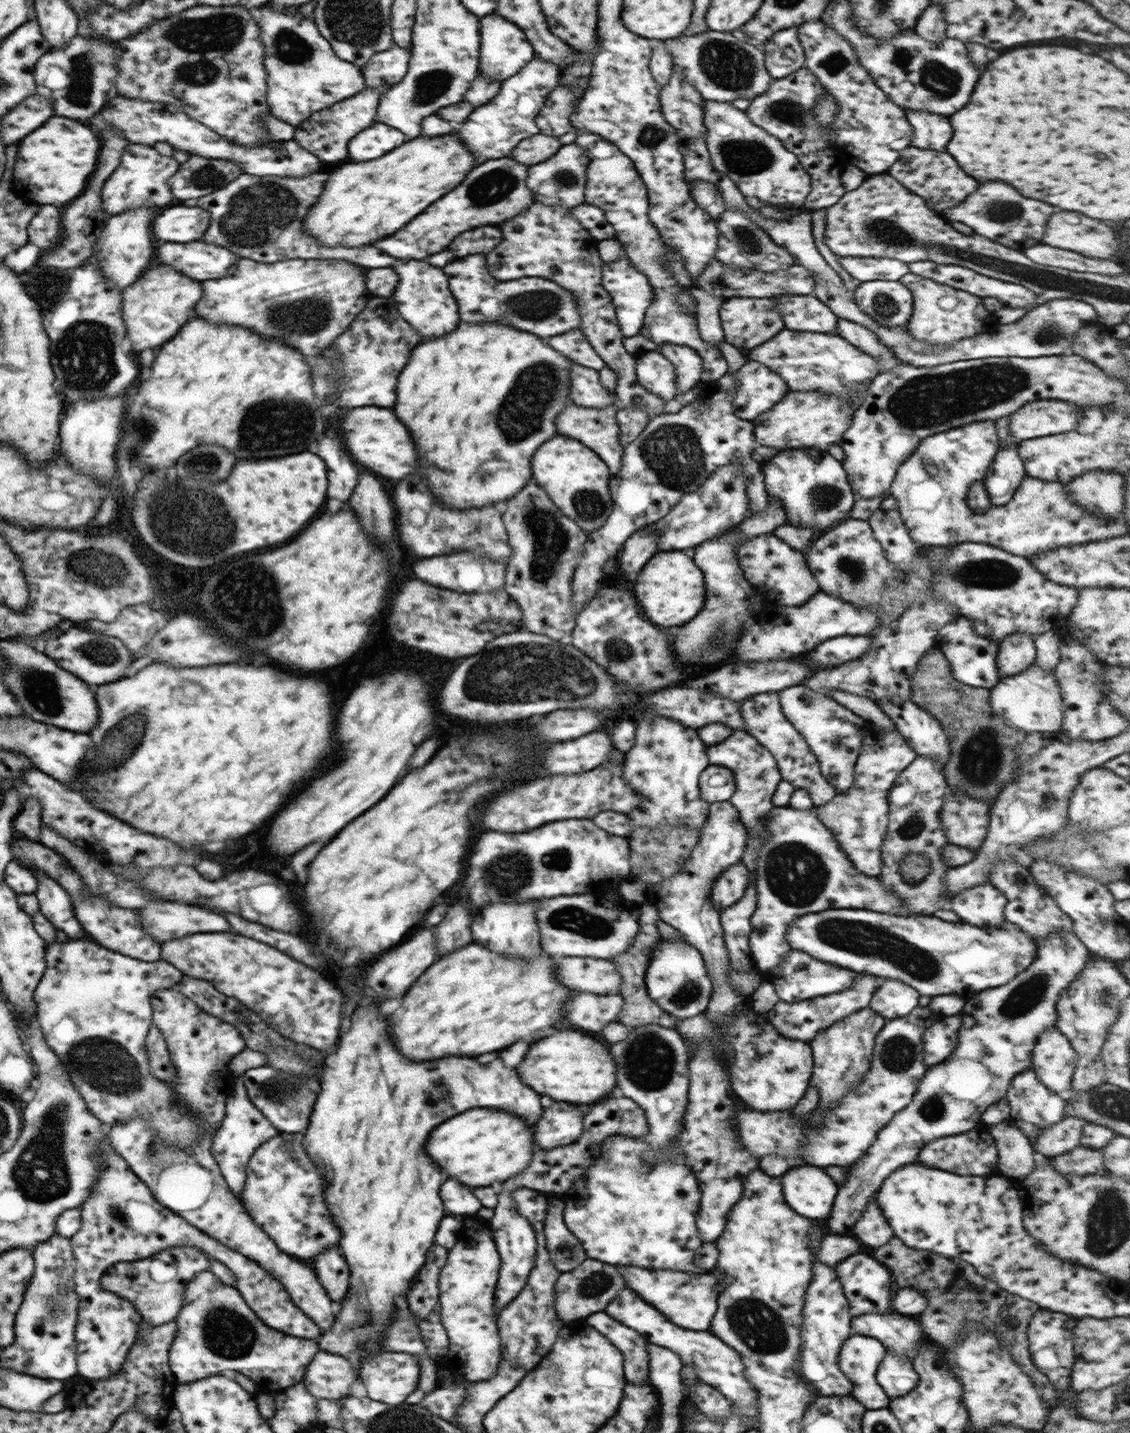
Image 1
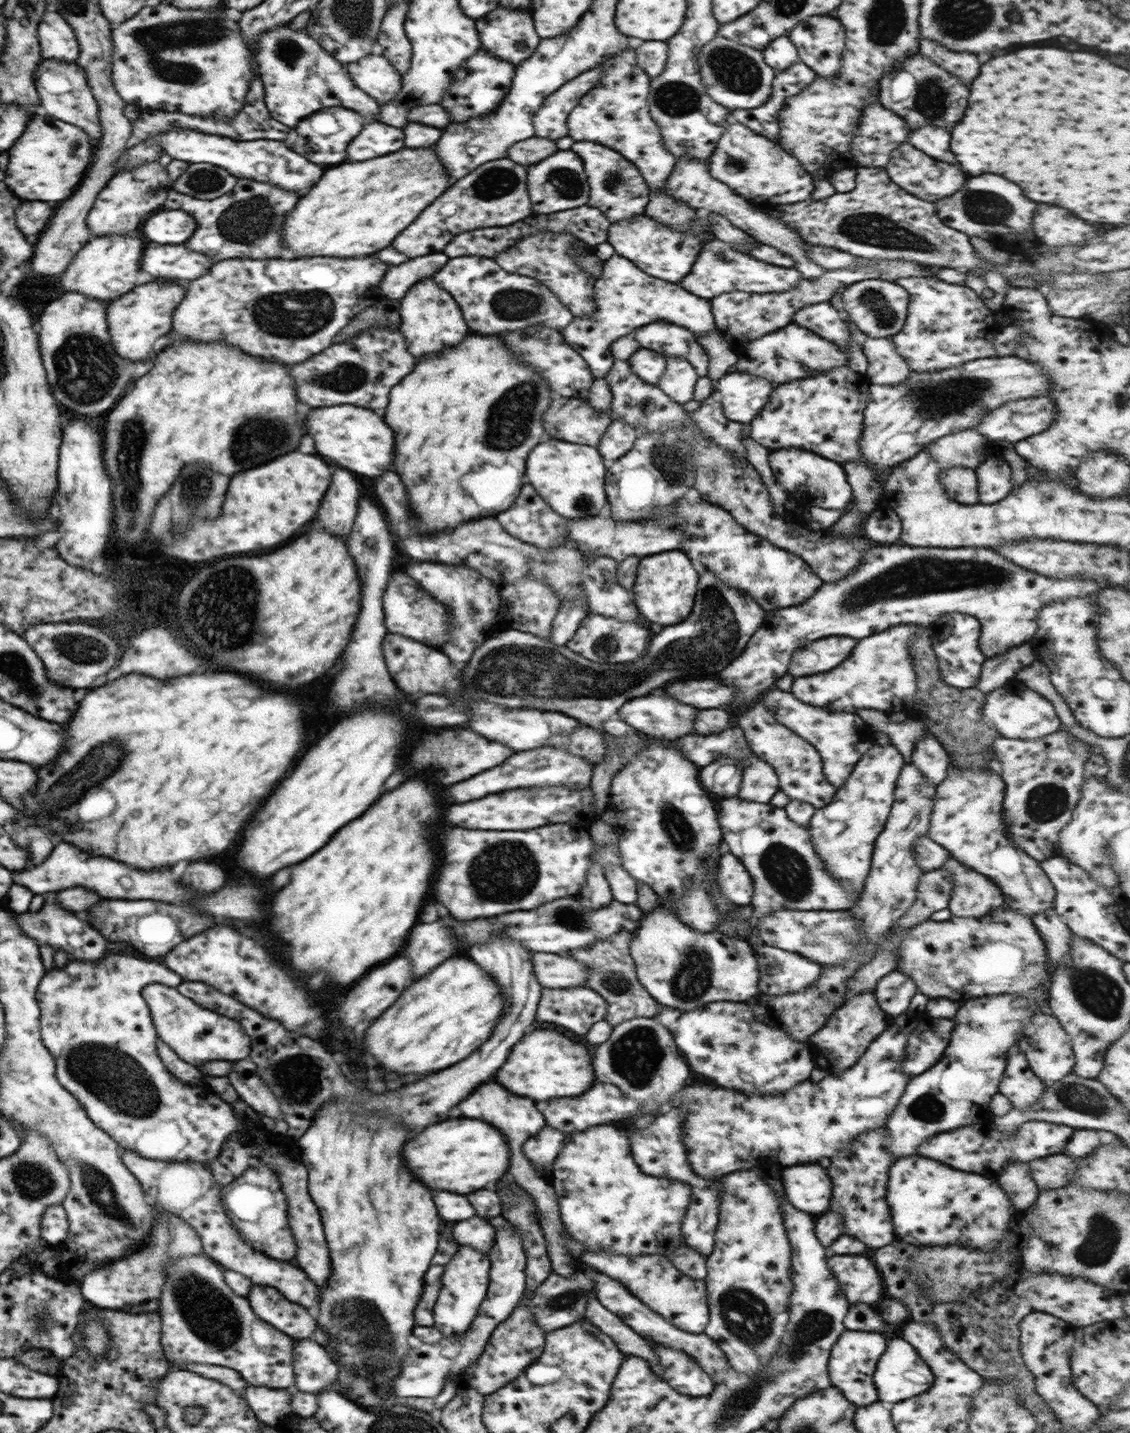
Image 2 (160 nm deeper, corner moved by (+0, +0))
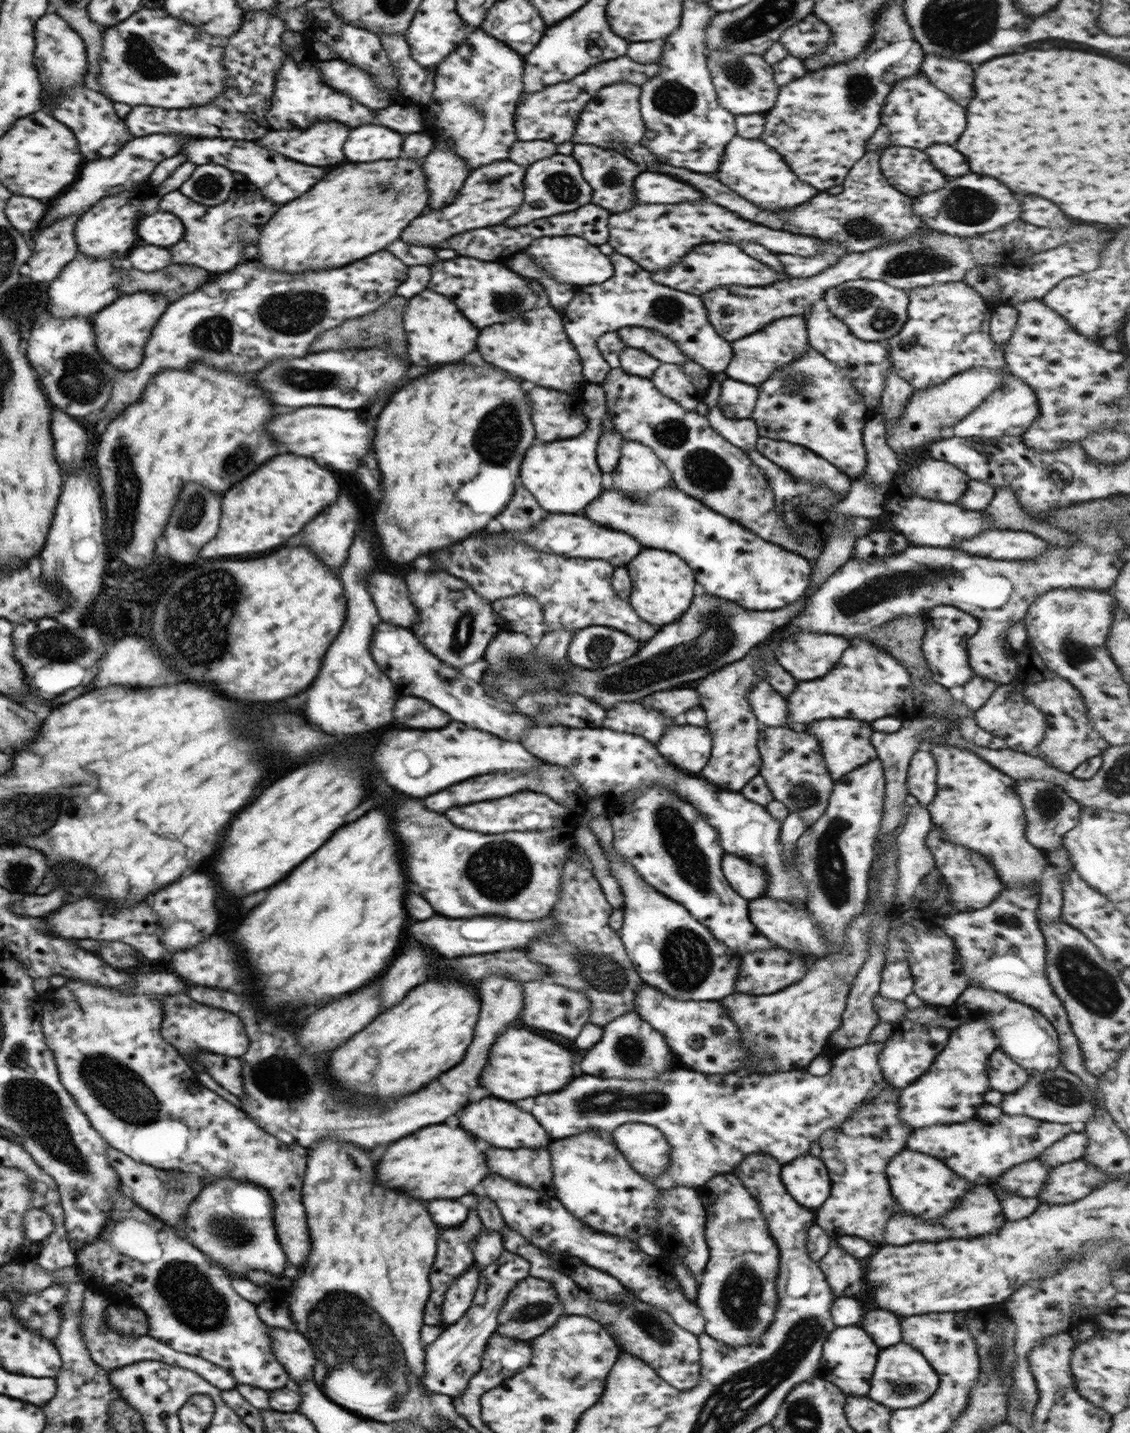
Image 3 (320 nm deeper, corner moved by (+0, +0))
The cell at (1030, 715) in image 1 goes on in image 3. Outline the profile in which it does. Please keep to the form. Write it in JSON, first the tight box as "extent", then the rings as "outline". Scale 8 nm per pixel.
{"extent":[973,683,1046,753],"outline":[[[1013,683],[998,685],[990,698],[976,711],[973,717],[980,728],[993,736],[1006,741],[1006,747],[1021,753],[1029,753],[1044,740],[1046,717],[1021,692],[1015,690]]]}

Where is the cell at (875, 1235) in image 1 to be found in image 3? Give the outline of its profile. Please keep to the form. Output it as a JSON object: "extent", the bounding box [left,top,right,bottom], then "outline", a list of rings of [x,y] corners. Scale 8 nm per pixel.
{"extent":[815,1088,911,1242],"outline":[[[886,1088],[874,1100],[866,1100],[854,1112],[848,1122],[842,1122],[839,1127],[830,1129],[820,1135],[819,1146],[822,1150],[822,1160],[827,1166],[831,1193],[826,1202],[816,1212],[815,1224],[822,1227],[830,1238],[838,1236],[857,1236],[868,1242],[884,1242],[884,1230],[888,1218],[892,1216],[896,1202],[892,1196],[889,1180],[886,1176],[886,1167],[892,1157],[906,1147],[906,1140],[911,1134],[911,1128],[898,1118],[898,1098],[900,1090]]]}

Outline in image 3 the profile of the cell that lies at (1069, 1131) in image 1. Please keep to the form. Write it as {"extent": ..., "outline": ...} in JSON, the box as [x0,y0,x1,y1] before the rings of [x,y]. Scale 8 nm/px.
{"extent":[908,1116,1071,1184],"outline":[[[1000,1116],[994,1124],[988,1124],[986,1120],[968,1120],[960,1124],[942,1124],[942,1126],[928,1126],[911,1131],[908,1137],[908,1148],[920,1150],[924,1154],[932,1154],[934,1158],[940,1158],[948,1168],[952,1168],[958,1176],[976,1182],[986,1184],[1004,1174],[1004,1170],[1034,1160],[1044,1150],[1048,1150],[1052,1144],[1060,1141],[1060,1138],[1071,1133],[1070,1125],[1040,1122],[1026,1116]]]}

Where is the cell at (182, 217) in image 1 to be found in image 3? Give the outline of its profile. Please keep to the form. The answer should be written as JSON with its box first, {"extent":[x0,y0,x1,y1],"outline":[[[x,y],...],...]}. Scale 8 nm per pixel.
{"extent":[137,212,184,247],"outline":[[[158,212],[152,216],[142,218],[137,222],[139,242],[142,244],[152,244],[152,246],[171,247],[184,236],[184,225],[180,218],[170,212]]]}

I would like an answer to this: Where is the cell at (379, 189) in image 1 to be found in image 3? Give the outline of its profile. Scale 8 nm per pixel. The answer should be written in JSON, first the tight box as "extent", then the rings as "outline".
{"extent":[255,158,428,274],"outline":[[[398,158],[396,162],[372,162],[372,164],[368,162],[356,166],[346,164],[326,174],[326,180],[322,178],[300,198],[284,204],[270,218],[270,222],[264,224],[259,232],[258,258],[255,260],[261,262],[266,268],[291,274],[305,270],[340,268],[354,260],[367,258],[378,250],[386,250],[392,242],[400,240],[402,230],[414,218],[418,218],[426,206],[428,206],[428,192],[426,192],[426,178],[420,162]]]}

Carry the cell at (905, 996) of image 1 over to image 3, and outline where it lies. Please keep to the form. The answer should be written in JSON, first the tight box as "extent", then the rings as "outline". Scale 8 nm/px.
{"extent":[879,962,913,1001],"outline":[[[906,962],[885,963],[879,994],[890,1000],[903,1001],[913,993],[913,976]]]}

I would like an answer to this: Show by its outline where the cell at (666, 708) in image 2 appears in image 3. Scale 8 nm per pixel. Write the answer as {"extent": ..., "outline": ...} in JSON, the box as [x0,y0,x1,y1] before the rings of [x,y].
{"extent":[604,702,685,743],"outline":[[[622,702],[616,704],[614,710],[608,710],[608,716],[604,718],[604,728],[616,730],[616,732],[624,732],[634,734],[656,743],[664,734],[666,727],[672,724],[685,724],[685,716],[680,714],[680,718],[664,718],[660,712],[654,712],[650,708],[646,708],[643,704],[636,702]]]}

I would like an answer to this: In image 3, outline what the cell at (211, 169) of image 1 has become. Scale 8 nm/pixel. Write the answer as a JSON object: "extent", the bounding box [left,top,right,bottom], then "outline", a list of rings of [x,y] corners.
{"extent":[179,164,234,206],"outline":[[[204,164],[196,168],[179,191],[200,204],[216,206],[229,199],[234,186],[234,178],[228,168],[218,164]]]}

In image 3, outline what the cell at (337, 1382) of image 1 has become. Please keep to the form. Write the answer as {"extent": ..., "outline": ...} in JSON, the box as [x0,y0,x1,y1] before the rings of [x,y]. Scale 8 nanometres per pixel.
{"extent":[267,1327,316,1381],"outline":[[[268,1327],[267,1334],[276,1361],[284,1366],[291,1381],[308,1381],[308,1376],[312,1376],[312,1366],[316,1364],[316,1356],[306,1342],[307,1338],[296,1330],[287,1331],[276,1327]]]}

